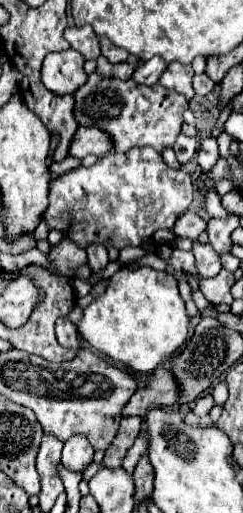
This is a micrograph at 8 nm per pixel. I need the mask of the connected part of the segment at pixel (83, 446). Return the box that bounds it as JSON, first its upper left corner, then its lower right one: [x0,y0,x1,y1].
[61,436,93,472]

